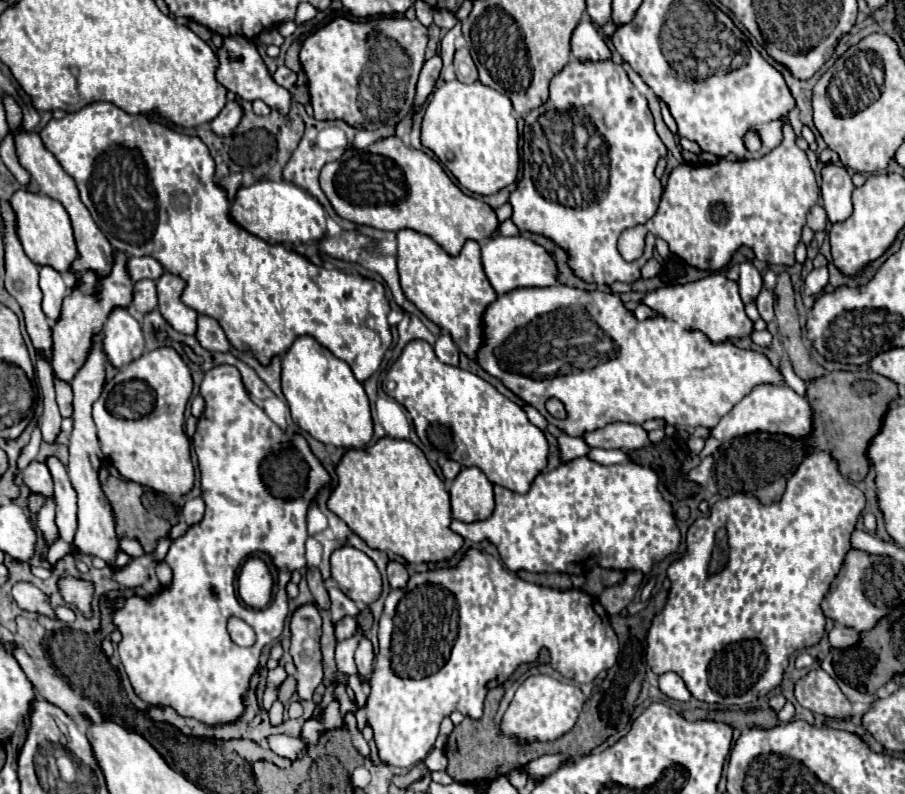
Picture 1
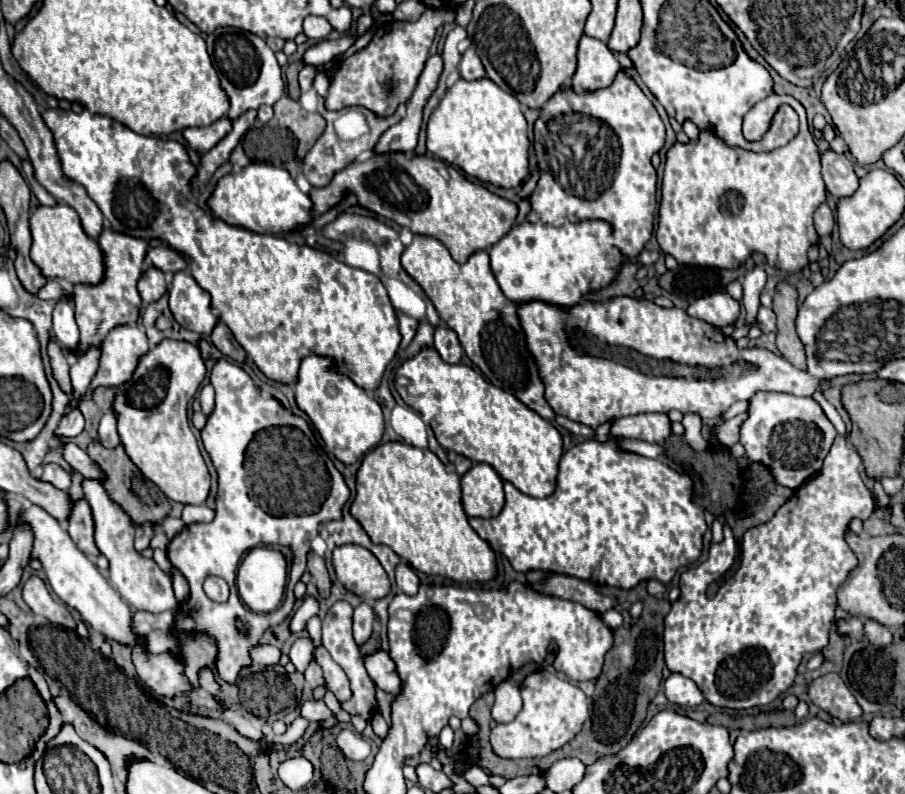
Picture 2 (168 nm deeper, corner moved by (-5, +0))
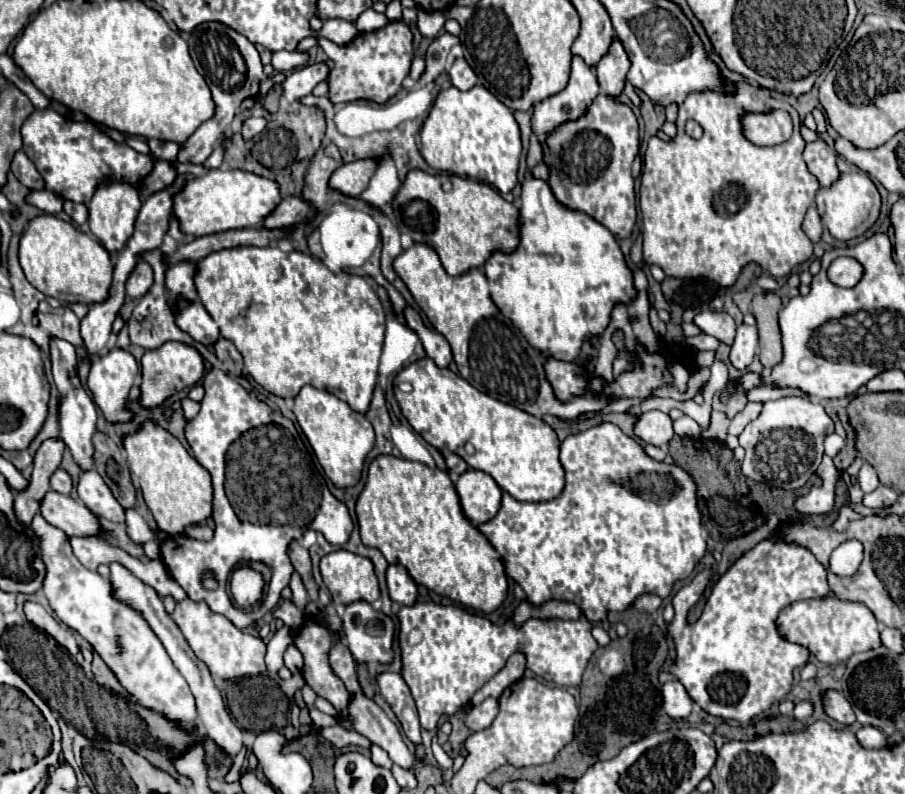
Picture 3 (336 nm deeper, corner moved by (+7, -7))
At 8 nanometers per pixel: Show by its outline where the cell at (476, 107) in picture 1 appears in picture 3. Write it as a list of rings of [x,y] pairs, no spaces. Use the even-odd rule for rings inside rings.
[[[451,85],[437,95],[421,127],[421,155],[437,171],[475,179],[493,185],[499,193],[509,193],[517,185],[519,125],[513,113],[483,85],[475,85],[469,91],[459,91]]]

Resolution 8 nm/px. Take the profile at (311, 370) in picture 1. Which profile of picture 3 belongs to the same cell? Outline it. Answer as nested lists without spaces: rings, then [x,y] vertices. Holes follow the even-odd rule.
[[[313,385],[301,387],[299,395],[293,399],[293,413],[305,437],[309,439],[319,465],[325,475],[337,487],[351,487],[361,479],[361,469],[367,453],[373,449],[375,433],[371,423],[353,411],[345,401],[331,395],[329,391],[315,389]]]

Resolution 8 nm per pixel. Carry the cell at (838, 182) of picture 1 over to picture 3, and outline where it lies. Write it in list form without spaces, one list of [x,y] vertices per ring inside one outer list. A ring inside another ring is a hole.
[[[817,139],[815,143],[807,143],[803,159],[811,175],[817,177],[821,187],[831,187],[839,179],[839,169],[835,165],[835,153],[827,143]]]

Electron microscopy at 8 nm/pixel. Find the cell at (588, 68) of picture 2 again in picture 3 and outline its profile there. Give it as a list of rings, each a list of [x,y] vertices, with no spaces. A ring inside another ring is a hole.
[[[573,55],[571,79],[569,79],[567,87],[563,91],[559,91],[557,95],[553,95],[533,107],[533,135],[531,135],[531,147],[527,153],[527,169],[533,169],[541,161],[541,155],[543,155],[541,143],[545,139],[545,133],[555,129],[557,125],[569,121],[569,119],[581,117],[587,111],[587,107],[591,105],[591,101],[597,97],[597,93],[599,93],[599,83],[597,83],[597,75],[595,75],[593,67],[589,67],[579,55]]]

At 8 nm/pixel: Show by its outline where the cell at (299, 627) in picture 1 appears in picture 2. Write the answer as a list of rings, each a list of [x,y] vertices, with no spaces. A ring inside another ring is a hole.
[[[313,660],[313,662],[309,664],[309,668],[305,670],[305,680],[311,684],[311,688],[323,684],[323,672],[321,672],[321,668],[317,666],[315,660]]]

